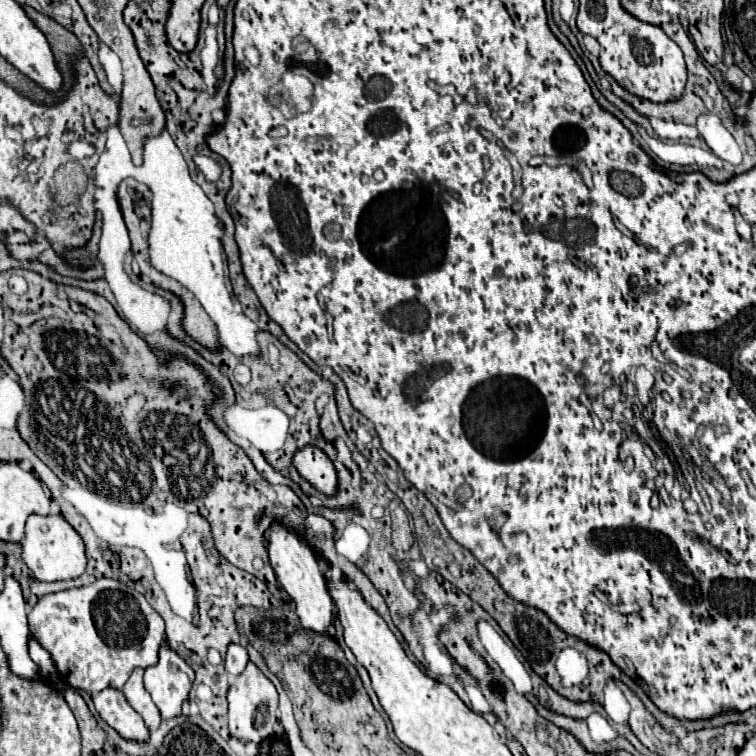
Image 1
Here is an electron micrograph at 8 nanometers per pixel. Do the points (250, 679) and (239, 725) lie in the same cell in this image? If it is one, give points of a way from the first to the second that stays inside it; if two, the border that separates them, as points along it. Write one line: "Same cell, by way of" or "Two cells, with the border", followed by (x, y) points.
Same cell, by way of (247, 702)

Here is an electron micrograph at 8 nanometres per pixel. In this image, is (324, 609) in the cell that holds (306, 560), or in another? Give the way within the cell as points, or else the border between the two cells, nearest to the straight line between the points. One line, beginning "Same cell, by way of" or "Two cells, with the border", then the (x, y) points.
Same cell, by way of (311, 585)

